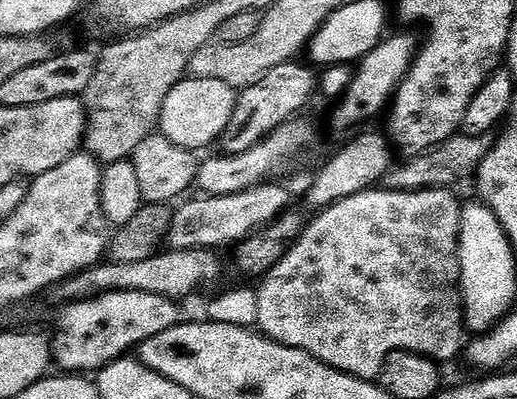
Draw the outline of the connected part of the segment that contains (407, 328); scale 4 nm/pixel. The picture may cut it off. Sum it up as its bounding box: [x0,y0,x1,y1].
[255,187,466,381]

